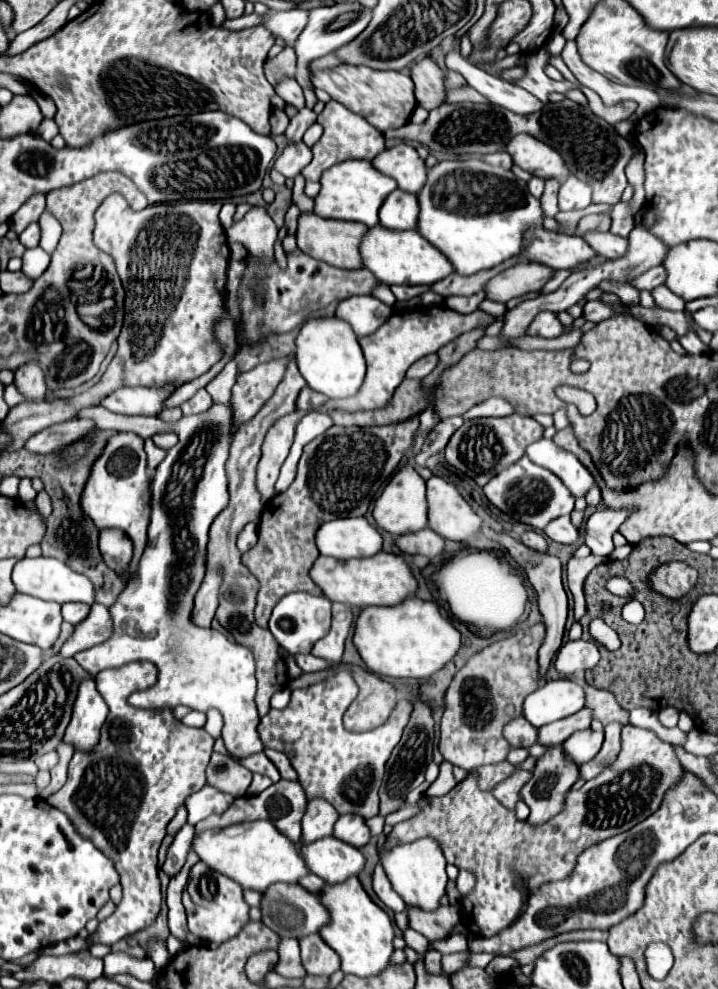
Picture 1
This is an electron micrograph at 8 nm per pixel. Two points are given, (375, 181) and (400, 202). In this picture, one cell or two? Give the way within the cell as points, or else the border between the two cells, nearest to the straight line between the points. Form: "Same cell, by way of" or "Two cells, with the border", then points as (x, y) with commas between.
Two cells, with the border (379, 224), (379, 210), (381, 210), (382, 205), (385, 203), (385, 200), (389, 198), (389, 196), (393, 194), (395, 190), (398, 190)

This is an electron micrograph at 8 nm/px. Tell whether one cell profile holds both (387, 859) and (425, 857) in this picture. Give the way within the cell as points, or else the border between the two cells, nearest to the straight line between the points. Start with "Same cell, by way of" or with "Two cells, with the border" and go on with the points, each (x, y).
Same cell, by way of (406, 859)

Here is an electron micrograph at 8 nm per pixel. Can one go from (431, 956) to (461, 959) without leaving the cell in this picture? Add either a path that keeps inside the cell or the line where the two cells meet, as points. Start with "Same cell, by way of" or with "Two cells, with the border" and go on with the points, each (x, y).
Two cells, with the border (443, 956), (441, 958), (441, 966), (442, 969), (446, 972), (446, 976)

